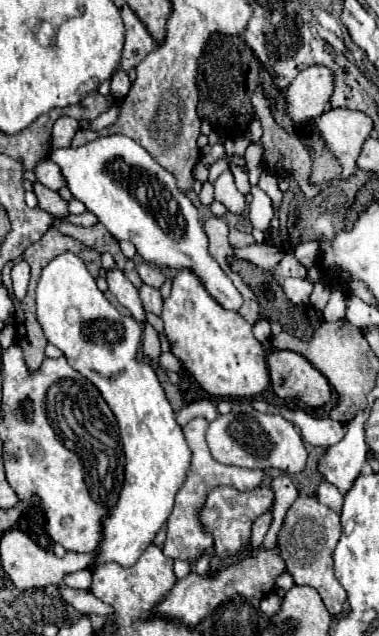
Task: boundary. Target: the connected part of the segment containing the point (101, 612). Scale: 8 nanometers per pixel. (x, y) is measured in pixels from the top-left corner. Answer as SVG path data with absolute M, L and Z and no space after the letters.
M59 586L59 592L65 602L69 602L75 610L83 614L97 614L101 618L111 618L113 616L113 606L101 602L99 598L93 596L93 592L83 592L83 590L73 590L69 586Z

